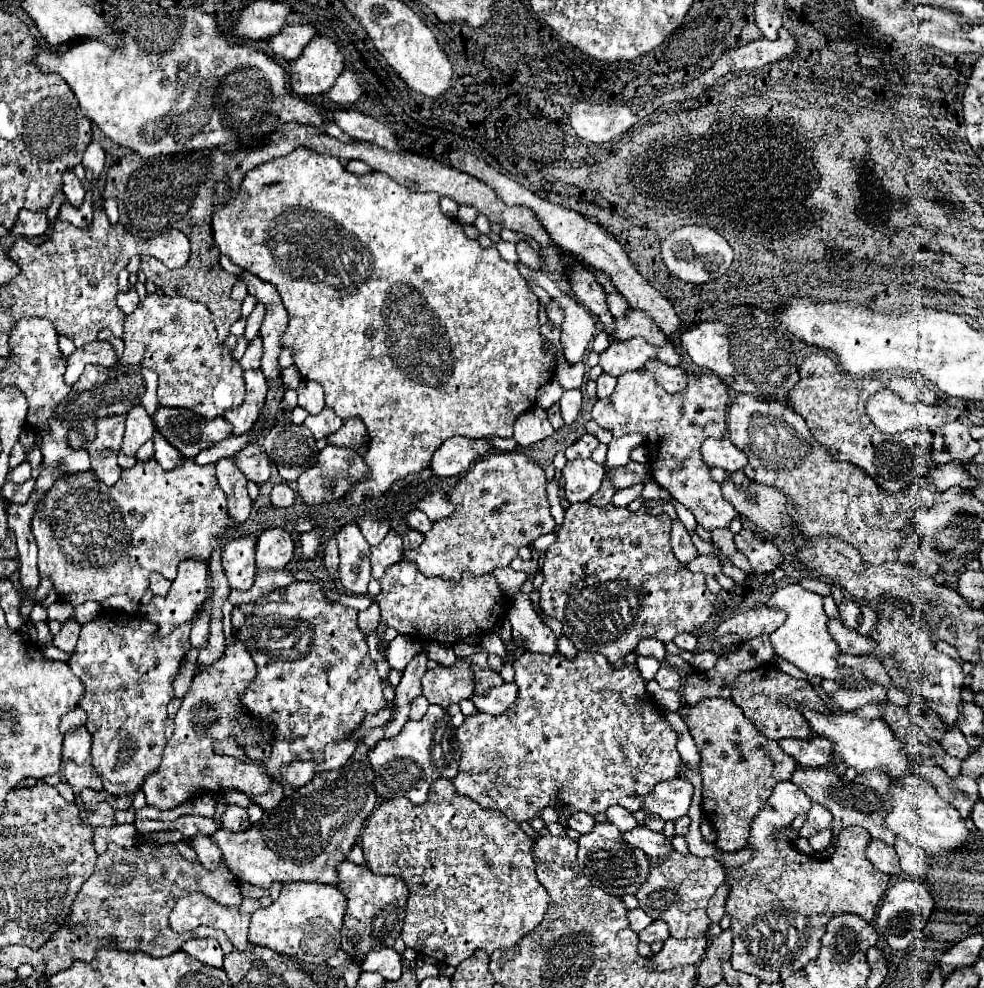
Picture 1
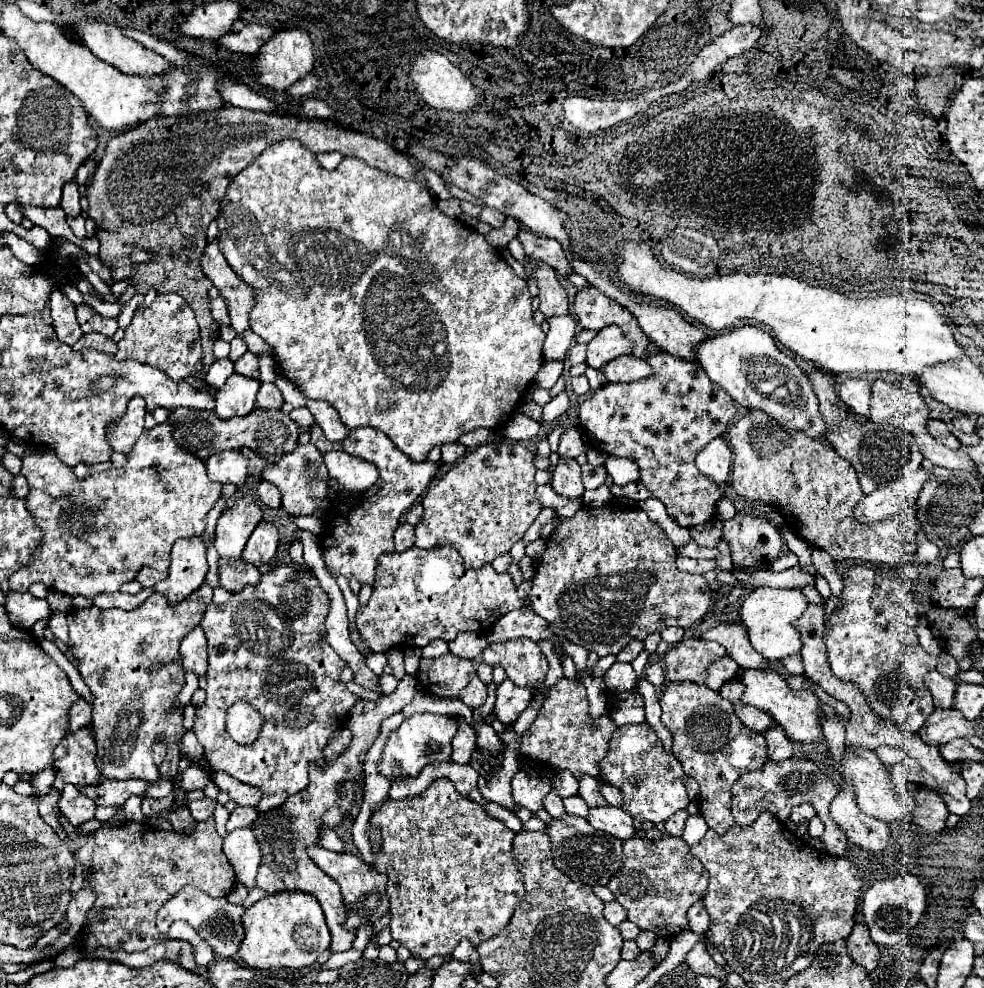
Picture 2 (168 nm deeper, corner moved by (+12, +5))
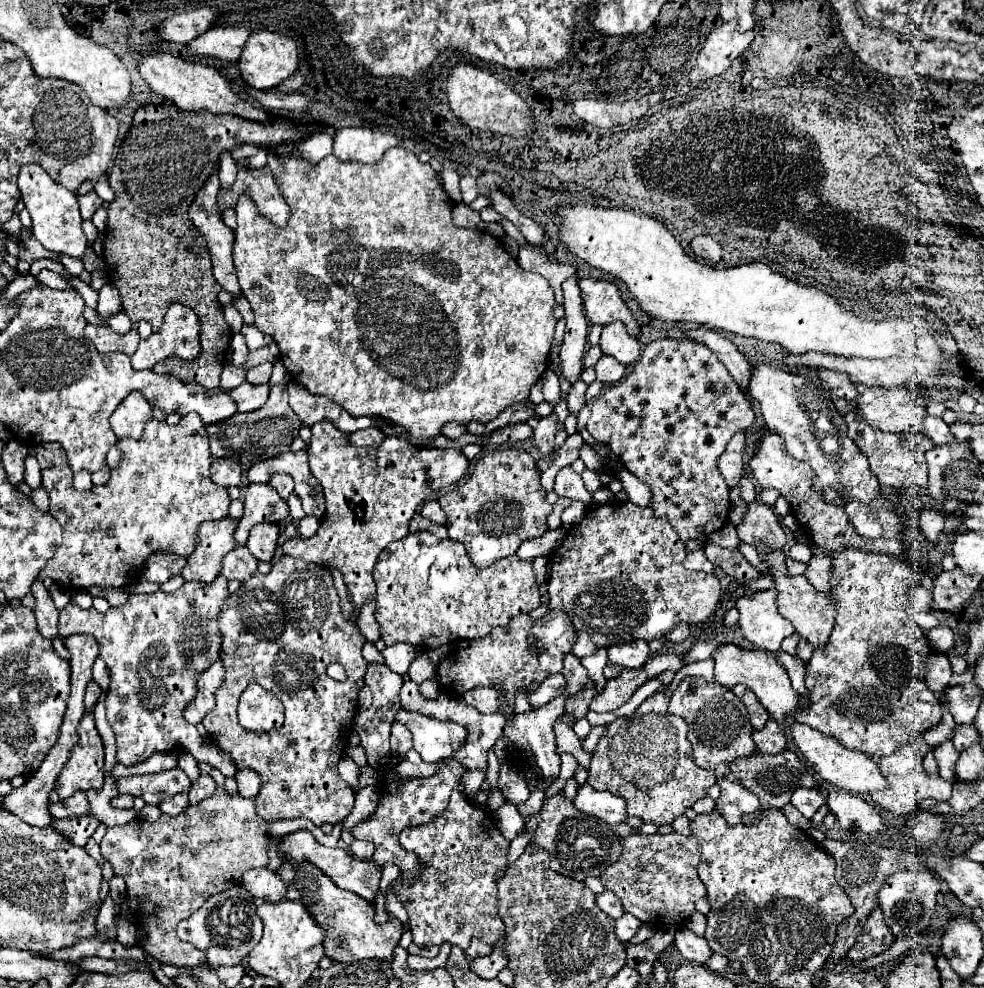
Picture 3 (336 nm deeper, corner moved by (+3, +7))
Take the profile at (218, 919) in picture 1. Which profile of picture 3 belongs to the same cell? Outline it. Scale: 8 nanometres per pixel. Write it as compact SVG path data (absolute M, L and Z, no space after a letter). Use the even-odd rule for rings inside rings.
M231 887L229 891L211 895L203 907L199 907L191 917L177 925L177 935L181 941L189 941L197 949L205 951L207 963L211 967L219 965L239 965L241 959L259 943L263 935L263 923L255 913L253 897L245 887Z

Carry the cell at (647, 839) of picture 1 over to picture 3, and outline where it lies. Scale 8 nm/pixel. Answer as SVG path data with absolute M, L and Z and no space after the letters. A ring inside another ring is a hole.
M587 783L577 789L577 797L575 797L573 805L581 813L593 815L593 817L605 821L607 825L619 825L629 817L625 799L611 795L607 791L597 791Z

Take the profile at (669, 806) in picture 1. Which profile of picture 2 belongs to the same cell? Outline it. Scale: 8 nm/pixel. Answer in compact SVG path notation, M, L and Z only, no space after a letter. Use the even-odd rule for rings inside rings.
M646 721L618 727L616 733L612 733L612 741L608 743L608 757L600 761L600 775L604 777L602 783L620 789L622 809L630 811L636 821L666 821L672 813L686 809L690 803L684 785L686 773L682 771L680 761L674 753L666 751L662 739ZM630 777L634 777L636 785L628 781Z

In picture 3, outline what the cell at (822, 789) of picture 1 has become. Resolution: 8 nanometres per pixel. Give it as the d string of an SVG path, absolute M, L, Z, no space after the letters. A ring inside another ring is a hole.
M787 749L783 753L777 753L777 755L763 755L763 753L757 753L757 755L751 755L751 757L741 757L741 759L735 759L731 763L731 769L733 773L739 777L741 785L749 791L753 791L759 798L760 807L756 814L750 814L742 817L741 822L745 825L752 825L761 816L761 811L767 811L767 809L783 809L793 791L797 787L811 787L811 789L819 789L819 783L815 779L815 773L809 771L809 767L801 761L801 757Z

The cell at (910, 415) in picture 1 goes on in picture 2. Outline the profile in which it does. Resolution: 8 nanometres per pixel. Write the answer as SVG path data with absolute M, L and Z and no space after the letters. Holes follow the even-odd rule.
M860 377L844 379L840 383L840 387L838 387L838 395L858 415L868 417L868 407L870 407L870 381L860 379Z

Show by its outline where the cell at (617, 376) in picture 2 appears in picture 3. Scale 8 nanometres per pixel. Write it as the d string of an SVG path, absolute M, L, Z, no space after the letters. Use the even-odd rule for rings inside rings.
M603 355L595 365L597 379L601 383L617 383L617 381L621 381L623 375L625 375L625 369L627 369L625 365L617 363L613 357L607 357L607 355Z

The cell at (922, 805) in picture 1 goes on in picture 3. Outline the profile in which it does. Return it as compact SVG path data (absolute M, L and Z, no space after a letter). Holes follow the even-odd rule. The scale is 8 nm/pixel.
M795 723L793 725L793 741L795 745L799 747L799 751L805 755L805 759L813 765L813 769L825 779L829 781L831 785L847 791L847 793L861 793L861 795L869 795L869 793L875 793L875 791L883 791L887 789L887 779L883 777L879 765L873 761L871 755L863 753L863 751L853 751L853 749L847 749L845 745L841 745L835 737L829 737L809 725L799 725Z

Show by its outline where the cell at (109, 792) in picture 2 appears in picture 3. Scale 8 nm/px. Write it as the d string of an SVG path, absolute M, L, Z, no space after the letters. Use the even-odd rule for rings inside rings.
M179 767L155 775L133 775L117 779L117 789L121 793L143 797L145 803L151 805L159 805L177 793L187 793L189 787L191 781Z

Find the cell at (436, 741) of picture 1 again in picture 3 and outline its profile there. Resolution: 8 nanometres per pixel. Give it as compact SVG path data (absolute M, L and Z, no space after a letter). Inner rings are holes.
M401 709L397 713L397 721L401 721L411 731L413 749L423 757L423 761L439 761L443 757L451 757L467 737L465 727L453 721L439 721L417 711Z

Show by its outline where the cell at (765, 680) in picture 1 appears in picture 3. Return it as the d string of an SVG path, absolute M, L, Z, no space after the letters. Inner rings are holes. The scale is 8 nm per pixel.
M735 685L731 687L733 695L737 695L737 699L741 699L747 707L747 713L751 717L751 725L759 731L761 727L765 727L765 723L769 721L769 713L765 711L765 707L757 701L757 697L747 689L747 687L741 687L741 685Z

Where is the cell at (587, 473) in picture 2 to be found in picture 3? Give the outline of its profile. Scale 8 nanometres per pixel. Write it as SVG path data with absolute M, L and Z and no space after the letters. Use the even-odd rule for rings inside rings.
M585 469L585 471L581 473L581 477L583 477L583 481L585 481L585 487L587 487L589 491L597 491L597 489L601 487L601 481L599 481L599 475L597 475L597 471L589 471L589 469Z

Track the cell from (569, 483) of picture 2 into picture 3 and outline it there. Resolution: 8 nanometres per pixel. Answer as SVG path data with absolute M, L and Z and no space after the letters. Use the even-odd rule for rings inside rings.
M571 465L559 469L559 473L557 473L557 477L555 477L555 487L553 487L553 489L555 489L555 493L561 495L561 497L569 497L569 499L581 501L581 503L585 503L585 505L589 505L591 499L593 499L593 493L585 489L585 483L583 483L581 475L577 475L577 473L571 469Z

